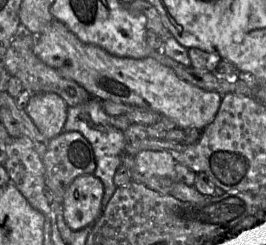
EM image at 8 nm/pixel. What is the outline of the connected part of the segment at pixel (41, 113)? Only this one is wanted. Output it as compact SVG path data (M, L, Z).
M55 93L32 94L25 108L38 130L49 140L64 131L68 105Z

